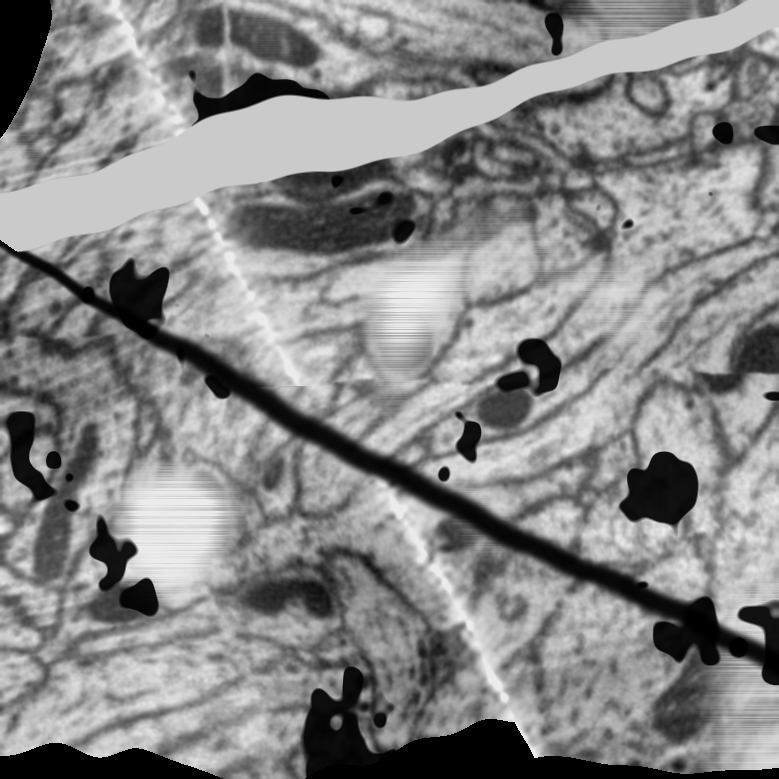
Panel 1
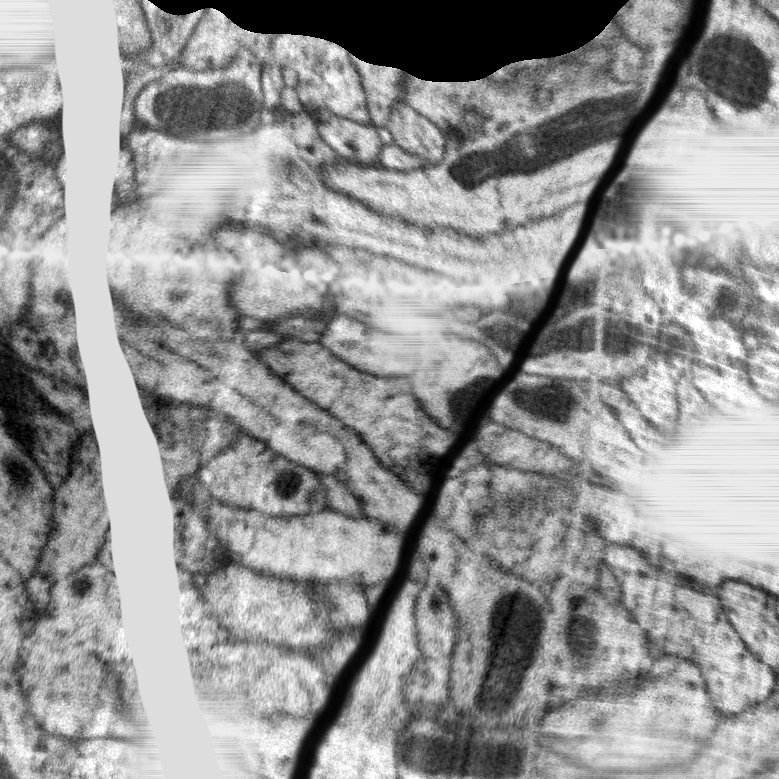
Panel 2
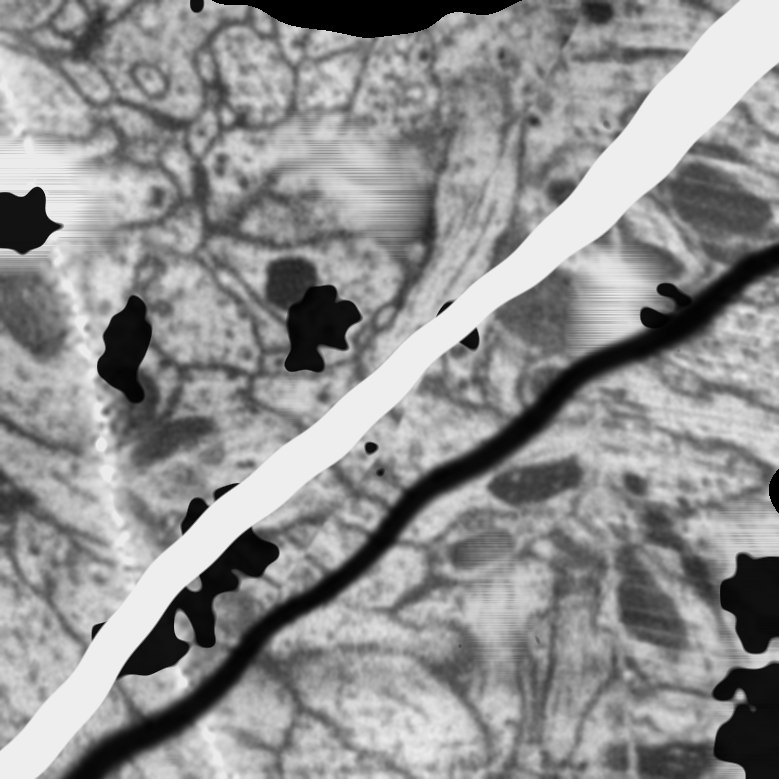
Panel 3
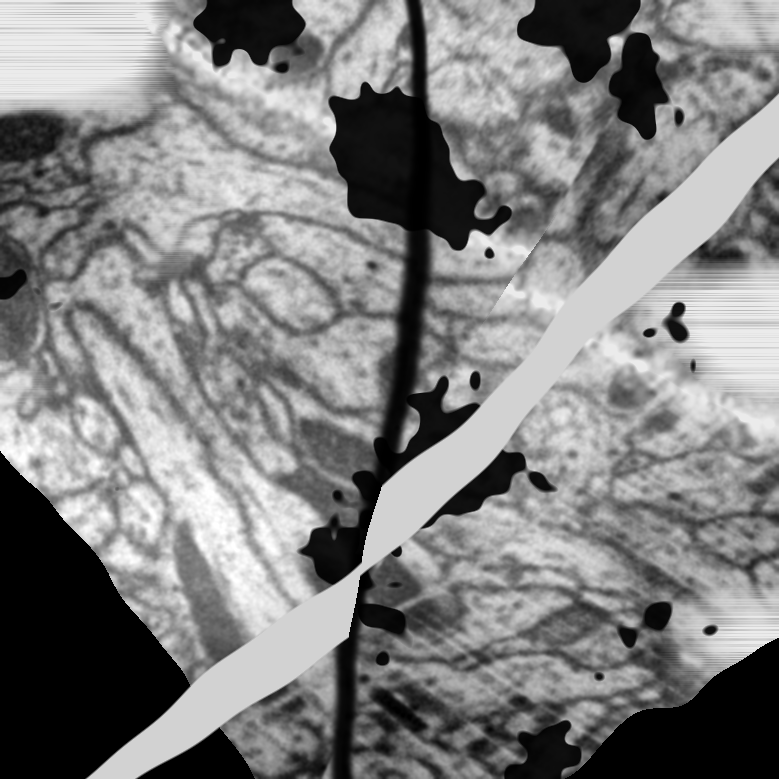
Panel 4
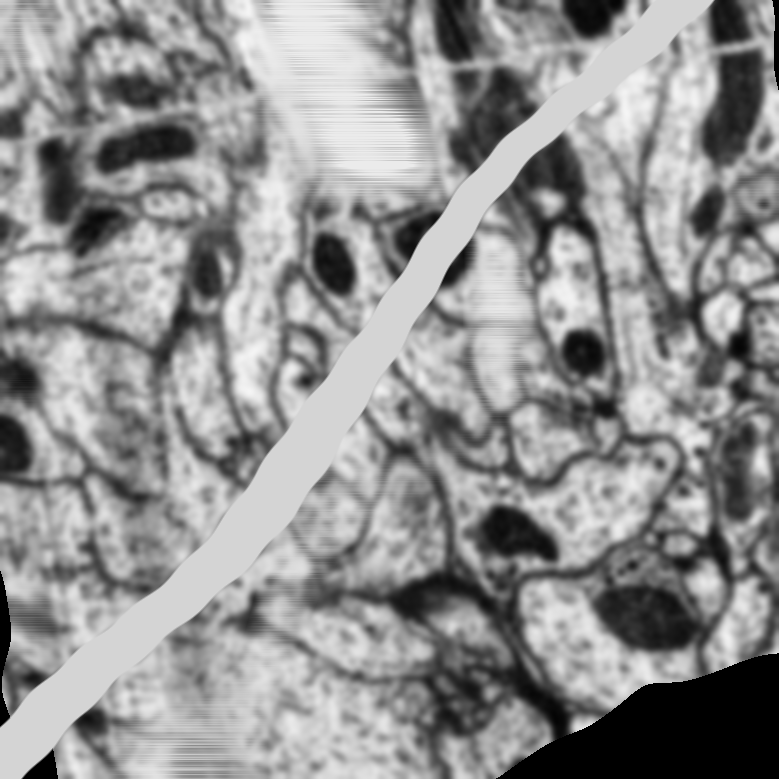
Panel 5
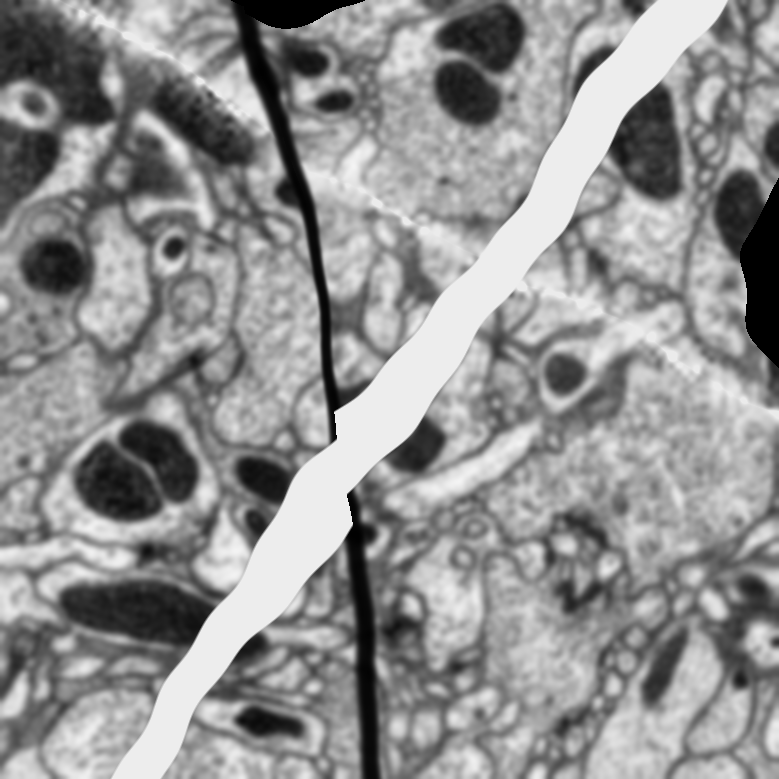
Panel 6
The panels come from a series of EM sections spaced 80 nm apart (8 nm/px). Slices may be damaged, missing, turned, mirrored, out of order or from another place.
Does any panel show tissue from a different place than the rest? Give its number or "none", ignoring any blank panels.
6

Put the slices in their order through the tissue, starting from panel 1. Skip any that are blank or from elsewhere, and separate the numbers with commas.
1, 4, 2, 5, 3

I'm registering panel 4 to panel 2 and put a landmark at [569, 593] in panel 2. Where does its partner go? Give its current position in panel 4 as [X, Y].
[632, 431]

